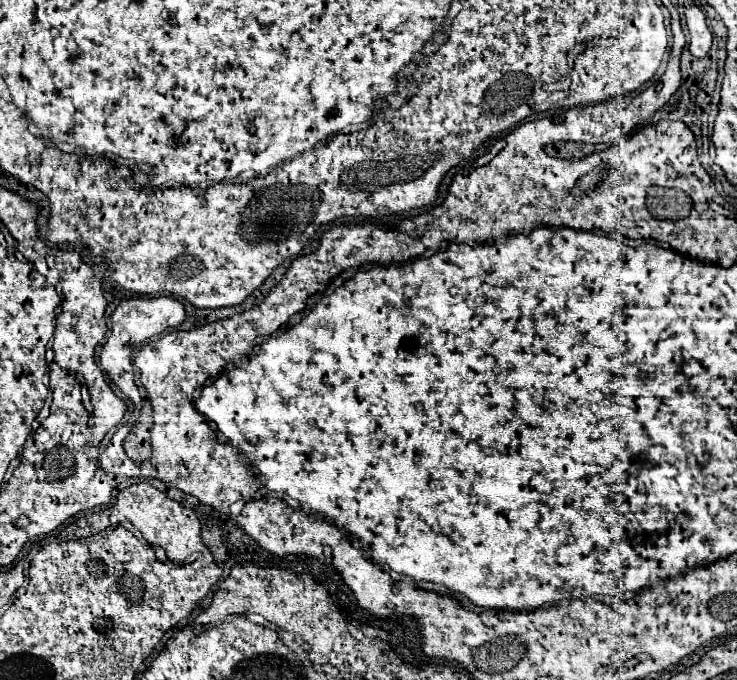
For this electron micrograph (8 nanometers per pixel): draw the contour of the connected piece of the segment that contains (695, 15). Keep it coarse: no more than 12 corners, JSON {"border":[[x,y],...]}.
{"border":[[704,12],[686,16],[690,32],[690,54],[706,56],[712,46],[712,34]]}

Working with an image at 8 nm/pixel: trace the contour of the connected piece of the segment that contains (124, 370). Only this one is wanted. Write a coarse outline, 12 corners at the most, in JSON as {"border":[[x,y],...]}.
{"border":[[168,296],[122,300],[100,362],[112,384],[142,408],[132,354],[184,322]]}

